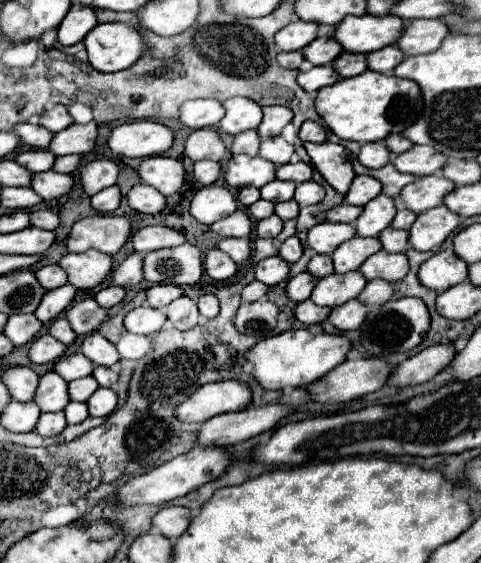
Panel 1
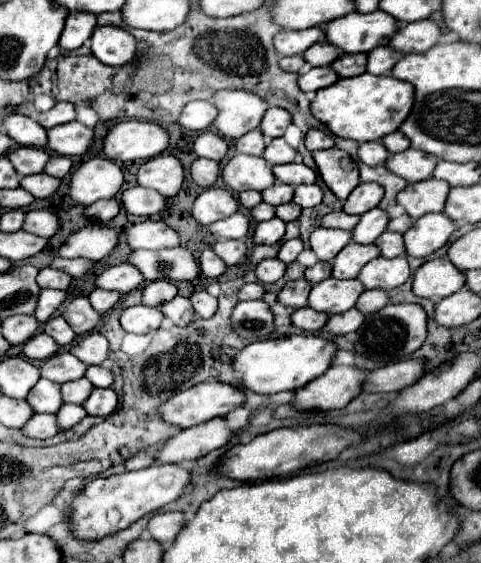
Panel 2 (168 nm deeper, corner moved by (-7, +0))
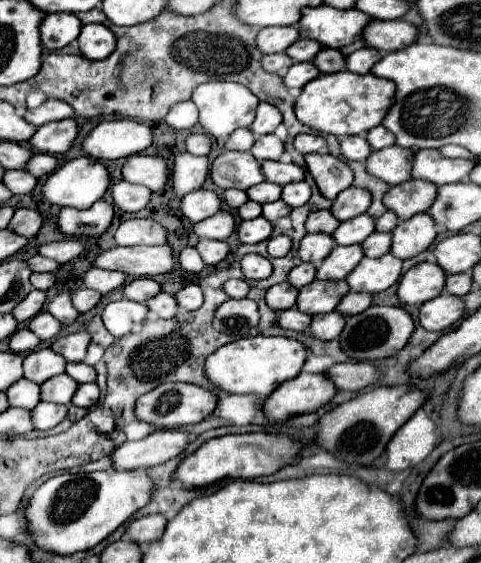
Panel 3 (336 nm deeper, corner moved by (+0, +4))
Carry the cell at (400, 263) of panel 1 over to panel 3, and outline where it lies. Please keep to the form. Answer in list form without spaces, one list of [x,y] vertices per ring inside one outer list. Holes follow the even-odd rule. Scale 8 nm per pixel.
[[[385,254],[381,258],[363,258],[345,278],[355,292],[377,294],[393,286],[401,276],[401,260]]]

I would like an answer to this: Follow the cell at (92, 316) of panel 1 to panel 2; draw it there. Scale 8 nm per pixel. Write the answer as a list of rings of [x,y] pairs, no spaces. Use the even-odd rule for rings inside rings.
[[[86,296],[74,298],[66,310],[64,310],[64,320],[70,322],[72,330],[76,334],[88,334],[96,328],[96,324],[102,320],[102,314],[96,312]]]

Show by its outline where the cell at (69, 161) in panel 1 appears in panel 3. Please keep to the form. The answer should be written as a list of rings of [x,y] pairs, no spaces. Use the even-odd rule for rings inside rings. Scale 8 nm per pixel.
[[[33,154],[29,158],[29,164],[25,164],[25,170],[35,178],[43,178],[51,174],[55,168],[57,168],[57,160],[51,154]]]

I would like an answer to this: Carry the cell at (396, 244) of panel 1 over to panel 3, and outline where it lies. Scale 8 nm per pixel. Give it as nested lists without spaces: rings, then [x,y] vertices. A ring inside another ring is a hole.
[[[373,232],[363,244],[363,254],[369,258],[379,258],[383,254],[389,252],[391,248],[391,234],[383,234],[383,232]]]

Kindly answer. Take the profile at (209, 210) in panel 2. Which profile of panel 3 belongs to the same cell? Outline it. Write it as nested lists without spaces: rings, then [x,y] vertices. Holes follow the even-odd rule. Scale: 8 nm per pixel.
[[[195,190],[191,194],[187,194],[181,200],[181,212],[185,218],[189,218],[193,224],[201,222],[213,214],[217,214],[221,210],[221,200],[215,192],[211,190]]]

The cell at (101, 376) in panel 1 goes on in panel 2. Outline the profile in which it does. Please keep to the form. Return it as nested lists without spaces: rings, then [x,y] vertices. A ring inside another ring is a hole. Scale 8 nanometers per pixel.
[[[88,366],[86,370],[86,378],[96,386],[96,388],[108,388],[114,382],[114,376],[108,368],[104,366]],[[100,384],[100,386],[98,386]]]

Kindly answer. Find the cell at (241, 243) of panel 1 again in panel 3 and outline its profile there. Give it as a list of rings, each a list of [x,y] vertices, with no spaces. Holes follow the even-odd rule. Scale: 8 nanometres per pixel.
[[[199,240],[195,248],[201,254],[203,262],[209,264],[209,266],[219,264],[227,256],[227,252],[229,252],[227,242],[217,242],[217,240]]]

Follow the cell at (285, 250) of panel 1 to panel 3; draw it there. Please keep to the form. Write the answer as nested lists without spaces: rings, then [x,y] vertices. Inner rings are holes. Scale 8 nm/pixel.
[[[289,236],[269,238],[269,256],[285,256],[291,250]]]

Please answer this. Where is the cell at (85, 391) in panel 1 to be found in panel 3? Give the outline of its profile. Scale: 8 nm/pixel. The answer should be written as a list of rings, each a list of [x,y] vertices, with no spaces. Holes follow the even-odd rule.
[[[67,374],[53,376],[41,384],[41,400],[53,404],[69,404],[77,386],[79,384]]]

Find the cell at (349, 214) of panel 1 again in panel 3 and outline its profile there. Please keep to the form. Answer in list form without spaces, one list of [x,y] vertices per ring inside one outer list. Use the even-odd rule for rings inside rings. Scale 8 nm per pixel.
[[[329,210],[311,212],[309,218],[307,218],[307,222],[305,222],[305,230],[307,230],[309,234],[317,234],[317,232],[333,234],[337,226],[339,226],[339,220],[337,220]]]

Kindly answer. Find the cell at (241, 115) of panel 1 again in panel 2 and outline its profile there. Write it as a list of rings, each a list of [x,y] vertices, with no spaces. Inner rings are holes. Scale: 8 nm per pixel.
[[[244,90],[216,92],[212,102],[218,108],[218,118],[216,118],[218,132],[234,140],[258,128],[264,112],[268,110],[268,104],[260,96],[254,96],[252,92]]]

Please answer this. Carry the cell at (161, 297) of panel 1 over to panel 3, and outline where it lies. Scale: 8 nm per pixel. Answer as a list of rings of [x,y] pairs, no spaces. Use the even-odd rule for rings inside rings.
[[[135,278],[129,284],[125,284],[125,288],[123,288],[123,296],[133,302],[145,302],[151,296],[155,296],[157,292],[161,292],[161,286],[151,278]]]

